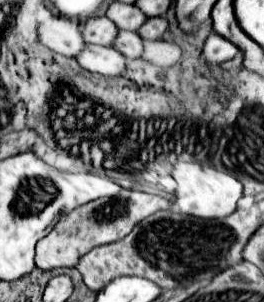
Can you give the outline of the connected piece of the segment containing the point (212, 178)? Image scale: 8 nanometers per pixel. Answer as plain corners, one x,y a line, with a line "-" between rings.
176,163
172,169
172,177
176,179
176,199
174,203
184,215
192,215
198,219
222,219
234,213
238,199
242,197
242,183
228,175
222,173
210,165
200,165
200,163

